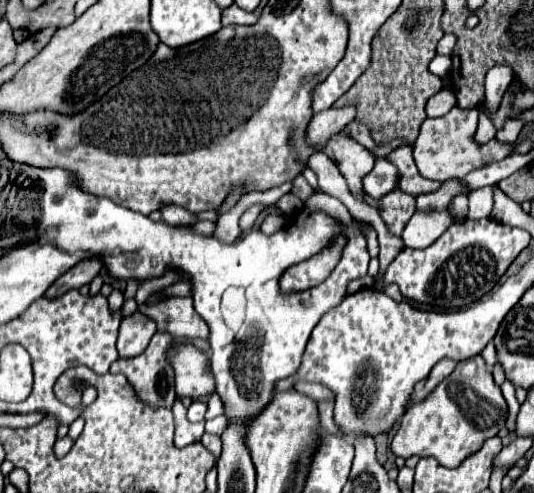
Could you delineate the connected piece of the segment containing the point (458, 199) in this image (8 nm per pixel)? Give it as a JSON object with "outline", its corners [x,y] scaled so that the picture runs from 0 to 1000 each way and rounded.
{"outline":[[[876,396],[854,398],[845,406],[837,424],[852,442],[873,442],[876,436]]]}

